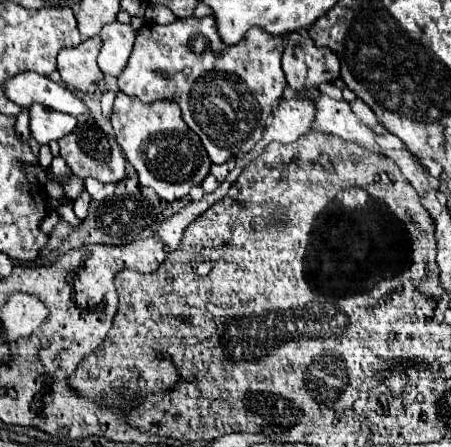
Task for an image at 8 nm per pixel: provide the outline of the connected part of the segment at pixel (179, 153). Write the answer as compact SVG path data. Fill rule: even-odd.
M117 92L111 126L125 158L137 170L141 186L153 188L167 202L181 200L209 174L211 160L199 136L183 122L181 110L175 102L159 100L153 104L143 104L139 98Z

